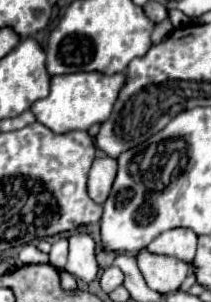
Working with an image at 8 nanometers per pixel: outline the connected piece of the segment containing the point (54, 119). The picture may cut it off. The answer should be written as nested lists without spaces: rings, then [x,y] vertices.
[[[71,73],[71,75],[57,75],[51,79],[51,91],[45,99],[37,99],[31,105],[31,113],[39,123],[49,127],[55,133],[67,133],[75,129],[87,131],[95,123],[103,123],[109,119],[113,103],[127,81],[127,73],[103,75],[103,73]]]

